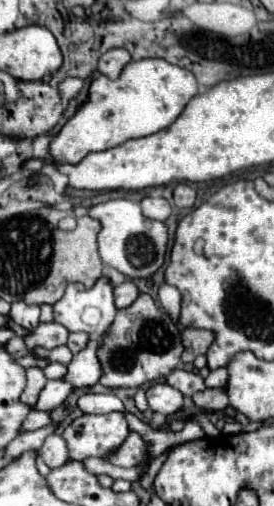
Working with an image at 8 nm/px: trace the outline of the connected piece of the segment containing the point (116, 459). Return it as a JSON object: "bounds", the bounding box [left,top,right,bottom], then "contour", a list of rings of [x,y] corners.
{"bounds":[109,433,145,467],"contour":[[[129,433],[129,437],[119,445],[119,449],[109,453],[109,461],[117,467],[135,467],[145,457],[145,441],[139,433]]]}

